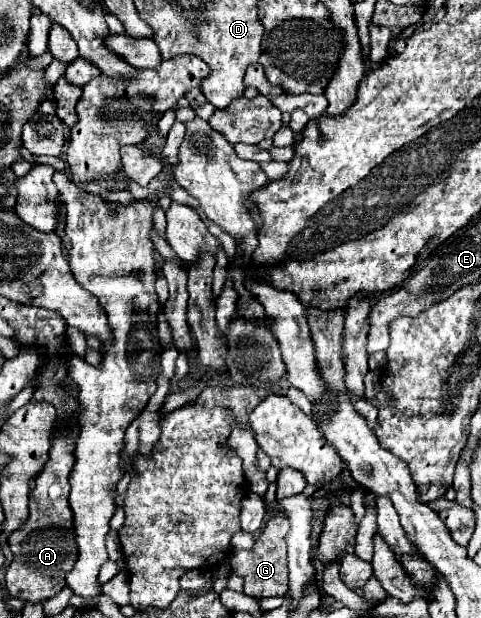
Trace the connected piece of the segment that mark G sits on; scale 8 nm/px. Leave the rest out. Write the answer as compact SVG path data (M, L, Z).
M283 513L271 517L263 531L257 535L255 545L259 545L255 551L235 551L229 559L231 569L235 573L241 573L245 577L245 593L255 597L255 599L263 599L263 597L283 597L287 591L287 543L285 543L285 535L289 531L289 521Z

